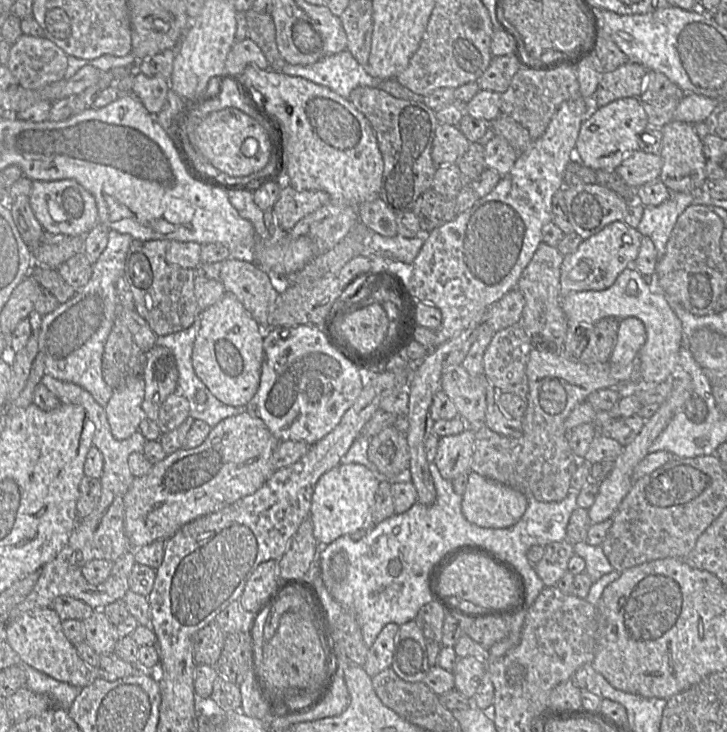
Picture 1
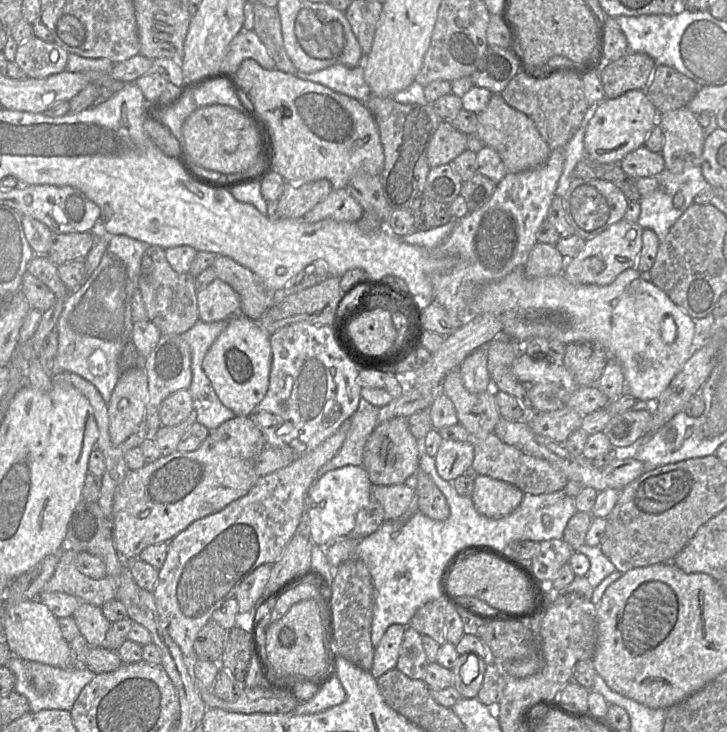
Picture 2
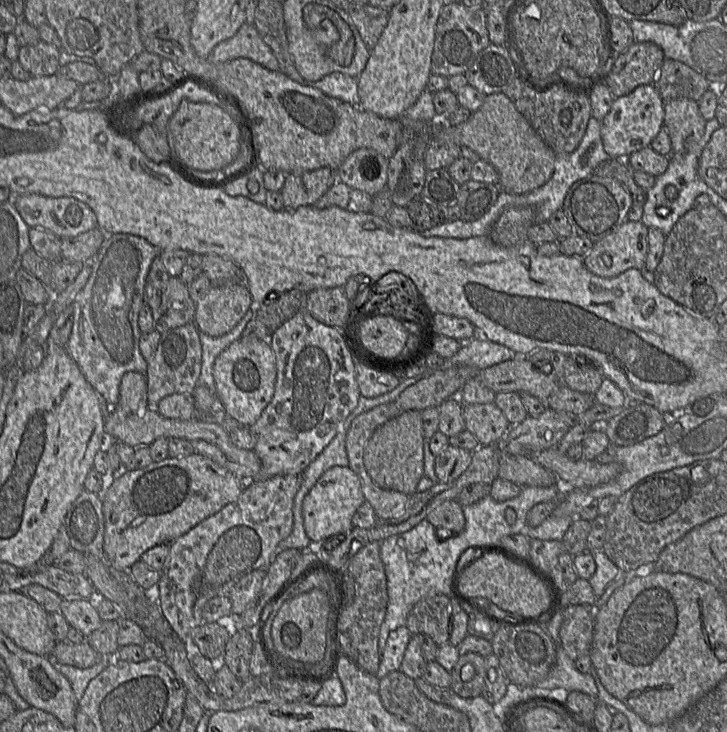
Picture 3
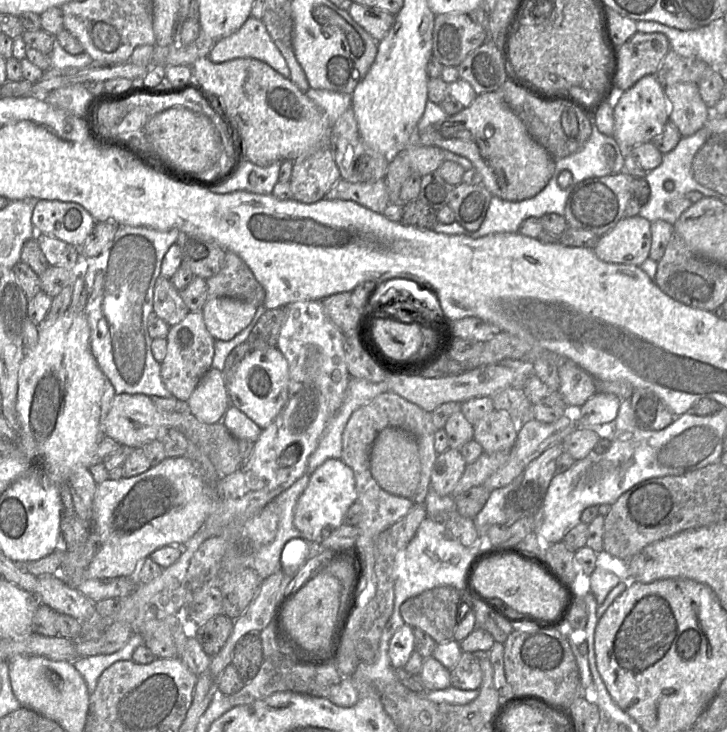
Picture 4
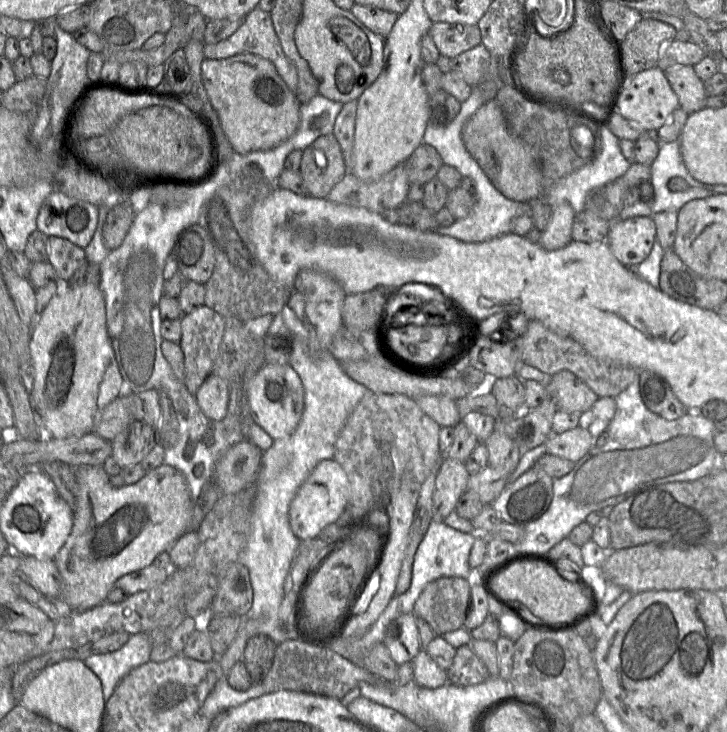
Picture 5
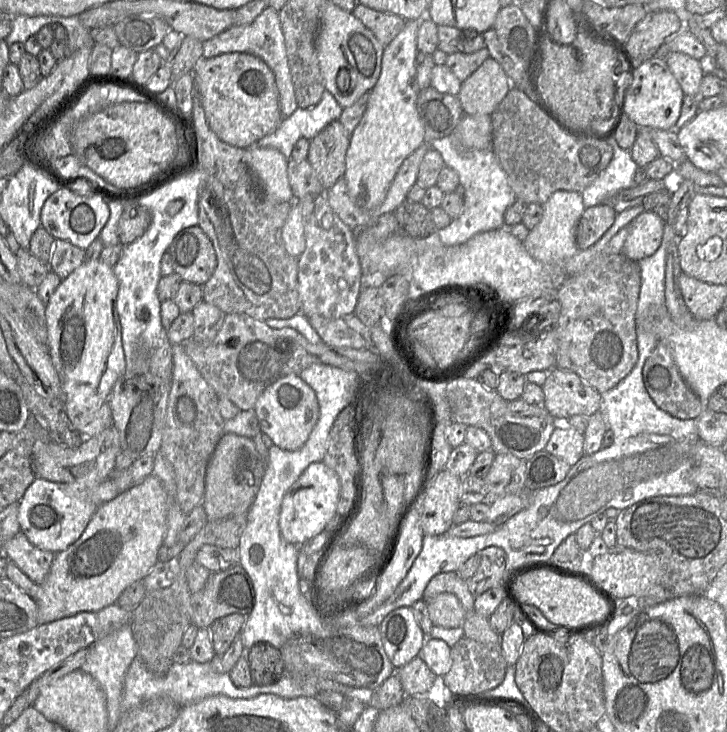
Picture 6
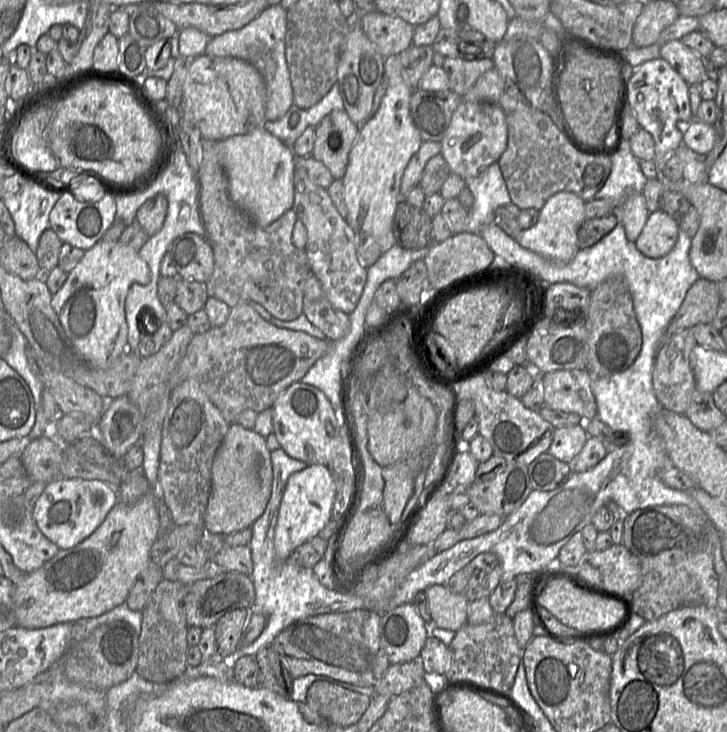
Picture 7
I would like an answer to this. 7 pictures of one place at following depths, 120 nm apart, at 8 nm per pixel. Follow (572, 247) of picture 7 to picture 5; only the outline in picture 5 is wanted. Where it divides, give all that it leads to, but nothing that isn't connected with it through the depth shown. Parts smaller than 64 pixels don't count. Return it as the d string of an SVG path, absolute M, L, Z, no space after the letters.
M568 204L552 207L551 219L542 231L539 244L546 250L557 250L572 241L572 225L576 212Z

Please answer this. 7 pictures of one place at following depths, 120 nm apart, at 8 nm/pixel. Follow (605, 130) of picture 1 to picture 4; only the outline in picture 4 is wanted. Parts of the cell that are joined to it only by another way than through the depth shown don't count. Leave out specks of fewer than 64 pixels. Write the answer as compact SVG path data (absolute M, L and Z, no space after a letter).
M647 75L626 91L618 92L614 98L613 138L625 151L636 145L652 142L664 130L669 121L670 107L664 86L656 75Z

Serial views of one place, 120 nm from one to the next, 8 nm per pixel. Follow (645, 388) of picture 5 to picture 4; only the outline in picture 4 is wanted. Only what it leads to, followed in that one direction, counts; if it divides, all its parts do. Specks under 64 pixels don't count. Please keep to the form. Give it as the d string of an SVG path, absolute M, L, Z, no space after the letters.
M634 389L630 400L634 422L642 430L663 430L677 417L664 401L651 390Z

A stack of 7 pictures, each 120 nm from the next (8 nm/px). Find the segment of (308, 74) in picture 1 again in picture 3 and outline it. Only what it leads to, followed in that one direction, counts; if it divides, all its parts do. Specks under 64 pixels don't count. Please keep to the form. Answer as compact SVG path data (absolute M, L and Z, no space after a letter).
M333 72L318 81L314 81L313 88L320 90L327 96L360 107L358 78L340 72Z

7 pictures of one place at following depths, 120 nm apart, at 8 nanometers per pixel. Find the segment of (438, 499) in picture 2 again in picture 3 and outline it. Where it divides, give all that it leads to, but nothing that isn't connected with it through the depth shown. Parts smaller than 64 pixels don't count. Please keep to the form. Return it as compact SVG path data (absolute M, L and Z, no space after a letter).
M457 500L441 503L427 514L426 519L437 529L440 540L460 534L466 523L462 506Z

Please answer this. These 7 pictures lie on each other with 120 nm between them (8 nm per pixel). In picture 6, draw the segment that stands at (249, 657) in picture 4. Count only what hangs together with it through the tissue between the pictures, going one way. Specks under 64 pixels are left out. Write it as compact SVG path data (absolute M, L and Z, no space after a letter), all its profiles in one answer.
M267 642L254 644L248 651L247 659L254 685L273 684L286 674L279 649Z

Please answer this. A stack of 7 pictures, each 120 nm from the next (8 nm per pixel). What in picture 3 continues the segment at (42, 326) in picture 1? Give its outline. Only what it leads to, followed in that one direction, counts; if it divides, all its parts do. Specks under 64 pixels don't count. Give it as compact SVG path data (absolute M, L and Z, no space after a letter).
M125 233L105 235L101 248L91 259L92 272L88 281L73 302L73 325L66 350L87 381L105 398L109 406L118 403L121 379L126 372L147 373L148 362L139 348L142 333L138 317L144 304L146 277L152 261L158 255L160 256L160 250L142 237Z

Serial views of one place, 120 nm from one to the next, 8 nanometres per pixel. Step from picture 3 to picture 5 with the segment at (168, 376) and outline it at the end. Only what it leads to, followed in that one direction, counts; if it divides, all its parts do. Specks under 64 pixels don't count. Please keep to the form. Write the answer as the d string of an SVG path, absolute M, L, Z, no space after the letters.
M205 304L181 317L182 335L179 345L184 354L185 378L183 383L192 395L195 395L203 381L211 374L225 325L226 319Z

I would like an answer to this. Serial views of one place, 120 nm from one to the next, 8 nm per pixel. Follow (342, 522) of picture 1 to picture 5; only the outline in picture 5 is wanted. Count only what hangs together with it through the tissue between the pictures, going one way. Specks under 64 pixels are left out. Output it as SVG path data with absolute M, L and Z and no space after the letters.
M334 459L320 461L292 499L288 516L293 534L299 540L317 539L320 531L337 521L345 510L350 490L348 477Z

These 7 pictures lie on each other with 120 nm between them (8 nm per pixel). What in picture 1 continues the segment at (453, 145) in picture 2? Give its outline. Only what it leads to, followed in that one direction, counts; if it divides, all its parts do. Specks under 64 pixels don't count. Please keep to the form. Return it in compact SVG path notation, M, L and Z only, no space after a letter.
M438 124L432 142L431 158L436 166L457 164L470 142L457 126Z

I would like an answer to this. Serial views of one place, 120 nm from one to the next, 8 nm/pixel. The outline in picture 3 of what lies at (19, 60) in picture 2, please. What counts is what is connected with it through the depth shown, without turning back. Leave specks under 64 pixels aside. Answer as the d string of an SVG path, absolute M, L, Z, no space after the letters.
M40 40L34 45L20 47L17 60L32 76L50 76L60 67L61 50Z

